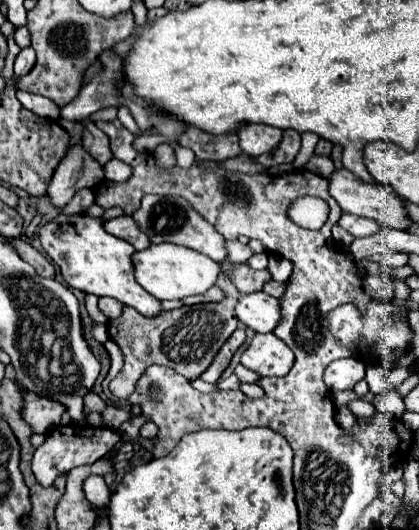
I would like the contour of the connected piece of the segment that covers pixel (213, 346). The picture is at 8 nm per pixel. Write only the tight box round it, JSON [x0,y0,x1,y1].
[108,273,240,399]

